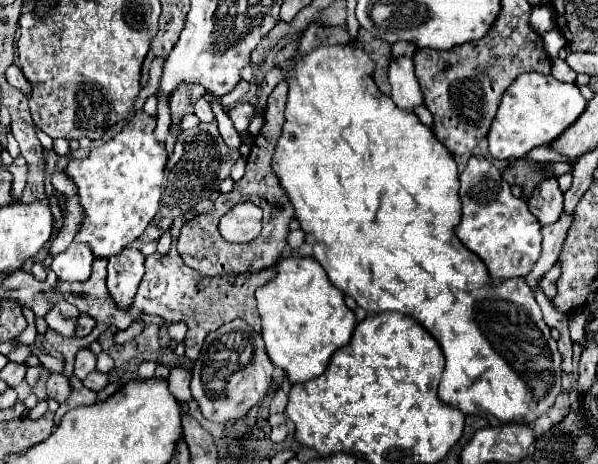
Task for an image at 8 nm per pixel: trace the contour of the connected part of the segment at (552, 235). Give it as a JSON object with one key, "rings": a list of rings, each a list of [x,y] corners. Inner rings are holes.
{"rings":[[[563,213],[557,223],[541,229],[541,233],[543,233],[543,251],[541,251],[539,261],[531,269],[531,273],[525,277],[527,285],[533,291],[537,291],[537,285],[543,279],[543,275],[557,263],[557,257],[561,253],[561,245],[563,245],[565,237],[567,237],[567,231],[571,227],[571,221],[573,221],[573,215],[565,215]]]}

